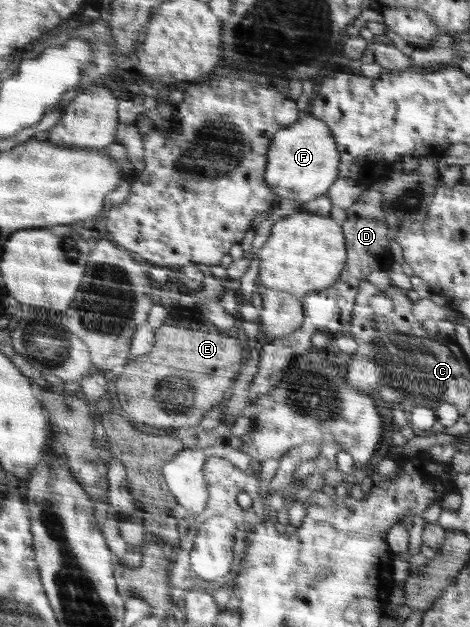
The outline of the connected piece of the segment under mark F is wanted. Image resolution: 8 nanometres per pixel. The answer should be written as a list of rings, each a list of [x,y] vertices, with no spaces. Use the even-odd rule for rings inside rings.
[[[309,115],[275,134],[267,154],[266,182],[280,200],[292,198],[304,206],[330,190],[339,177],[340,159],[340,150],[330,126]]]

